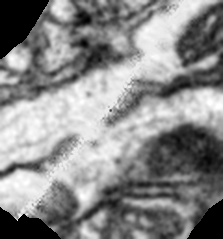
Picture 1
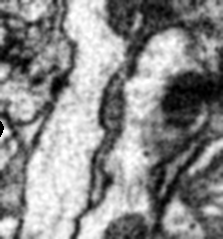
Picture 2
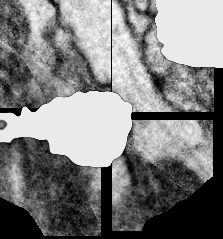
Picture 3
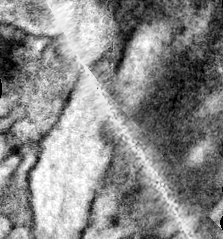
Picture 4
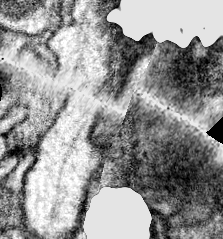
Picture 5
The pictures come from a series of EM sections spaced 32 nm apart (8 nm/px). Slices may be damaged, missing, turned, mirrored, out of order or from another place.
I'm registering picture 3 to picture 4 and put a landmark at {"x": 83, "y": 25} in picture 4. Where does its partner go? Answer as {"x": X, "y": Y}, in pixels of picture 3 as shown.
{"x": 167, "y": 139}

